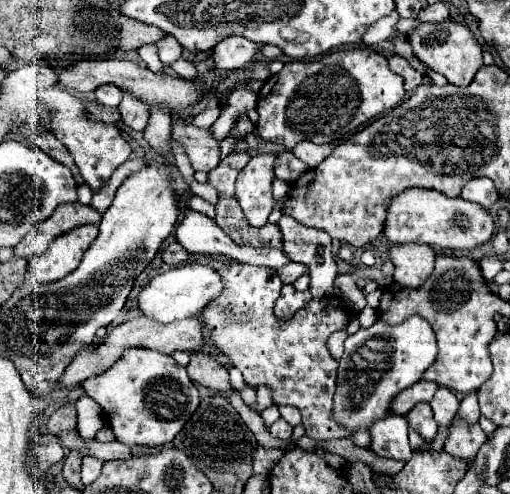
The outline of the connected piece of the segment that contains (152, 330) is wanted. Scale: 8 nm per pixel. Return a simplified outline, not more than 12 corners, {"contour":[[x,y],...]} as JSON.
{"contour":[[138,315],[82,351],[62,383],[82,383],[112,367],[126,347],[170,355],[204,345],[206,325],[186,317],[160,325]]}

